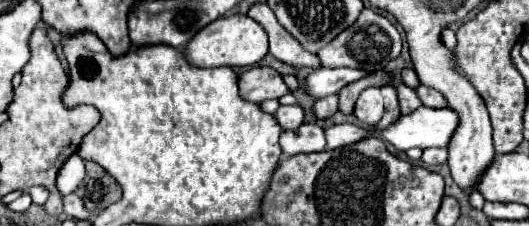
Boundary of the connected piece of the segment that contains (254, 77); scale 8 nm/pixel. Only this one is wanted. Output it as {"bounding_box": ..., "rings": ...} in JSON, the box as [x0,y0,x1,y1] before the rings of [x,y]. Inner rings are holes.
{"bounding_box":[240,67,290,103],"rings":[[[252,67],[240,75],[240,97],[262,103],[266,99],[280,99],[290,93],[282,75],[272,67]]]}

